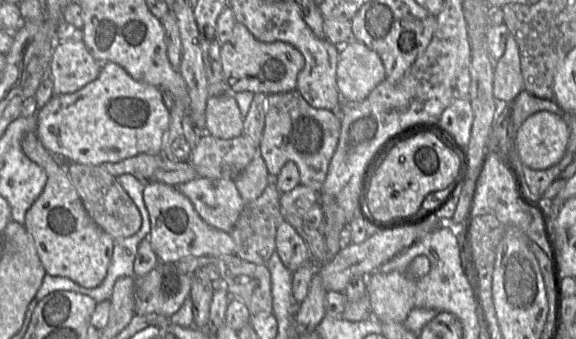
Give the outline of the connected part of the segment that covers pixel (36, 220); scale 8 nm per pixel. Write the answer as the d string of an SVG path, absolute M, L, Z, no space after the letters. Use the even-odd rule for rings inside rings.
M35 133L23 136L21 148L24 154L43 168L47 175L45 187L26 212L23 224L33 240L46 274L68 278L84 288L99 286L110 264L114 239L88 216L64 164L44 148Z

